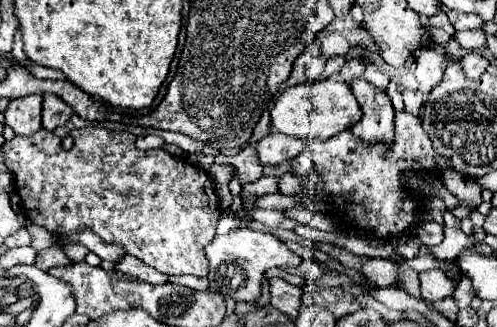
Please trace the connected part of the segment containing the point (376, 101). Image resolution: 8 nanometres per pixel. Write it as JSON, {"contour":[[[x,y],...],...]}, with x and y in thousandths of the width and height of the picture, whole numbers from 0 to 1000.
{"contour":[[[712,245],[708,281],[732,349],[724,373],[704,391],[704,404],[728,434],[777,440],[781,453],[793,404],[793,336],[781,287],[765,281],[736,245]]]}

